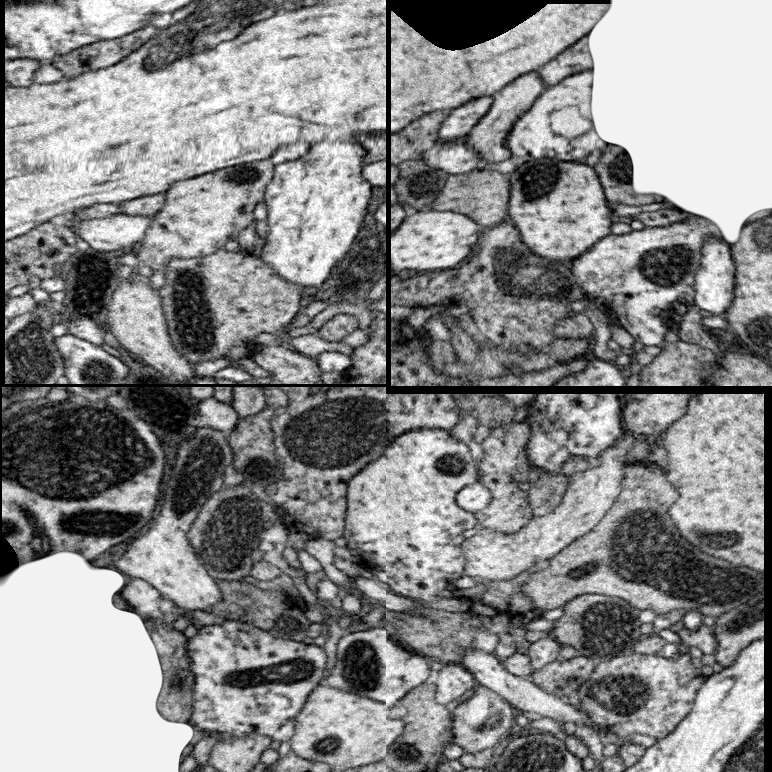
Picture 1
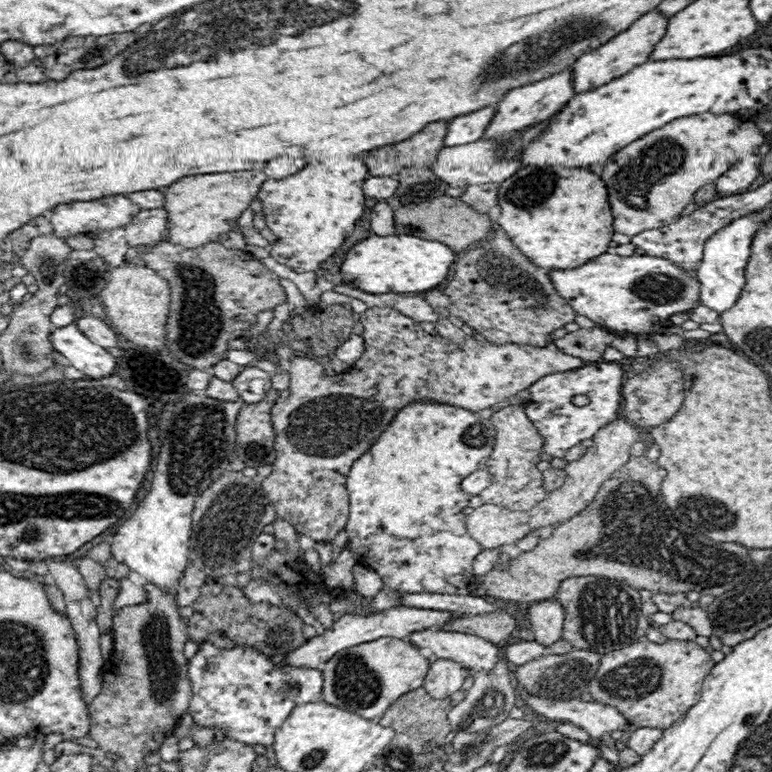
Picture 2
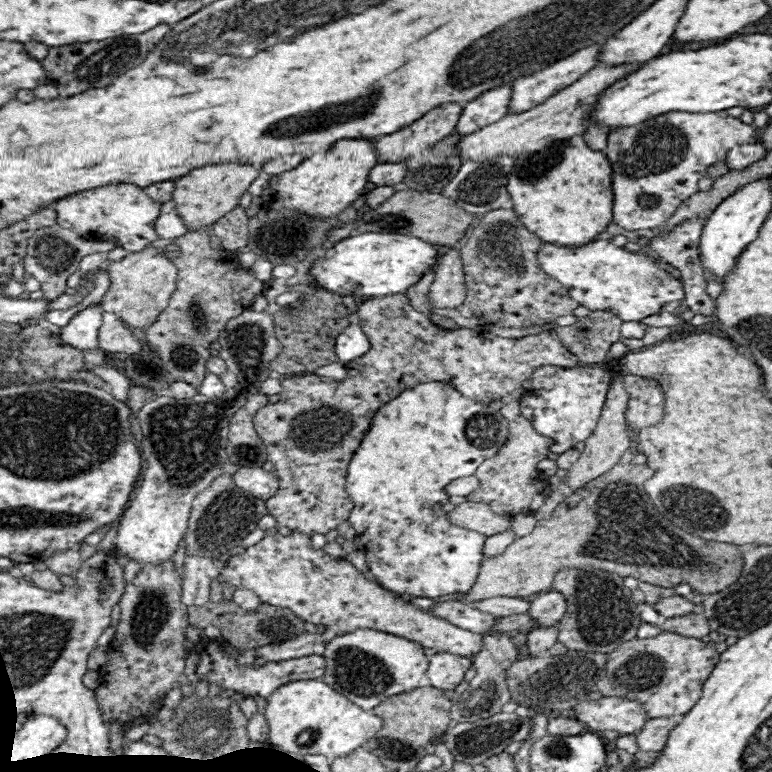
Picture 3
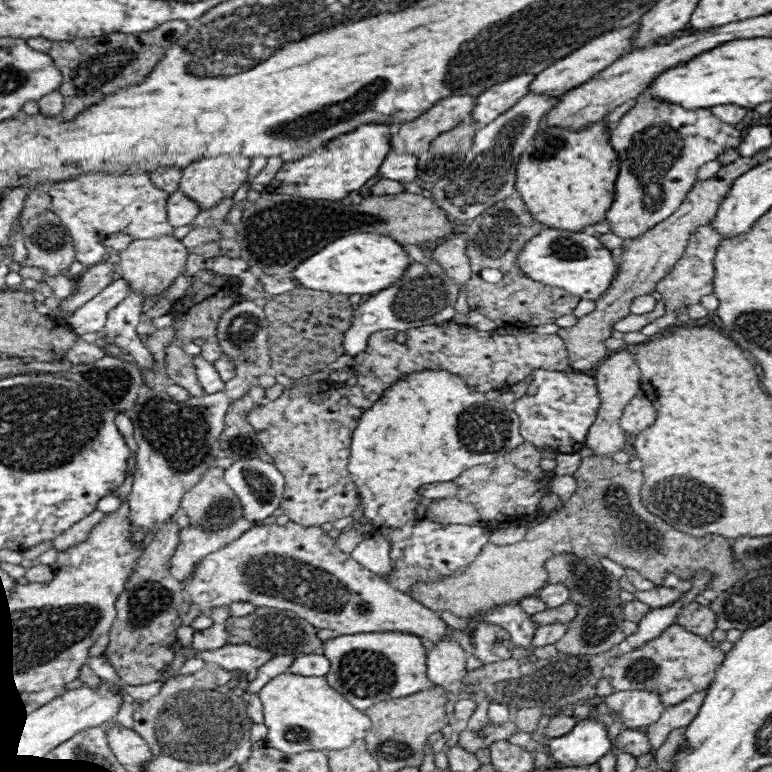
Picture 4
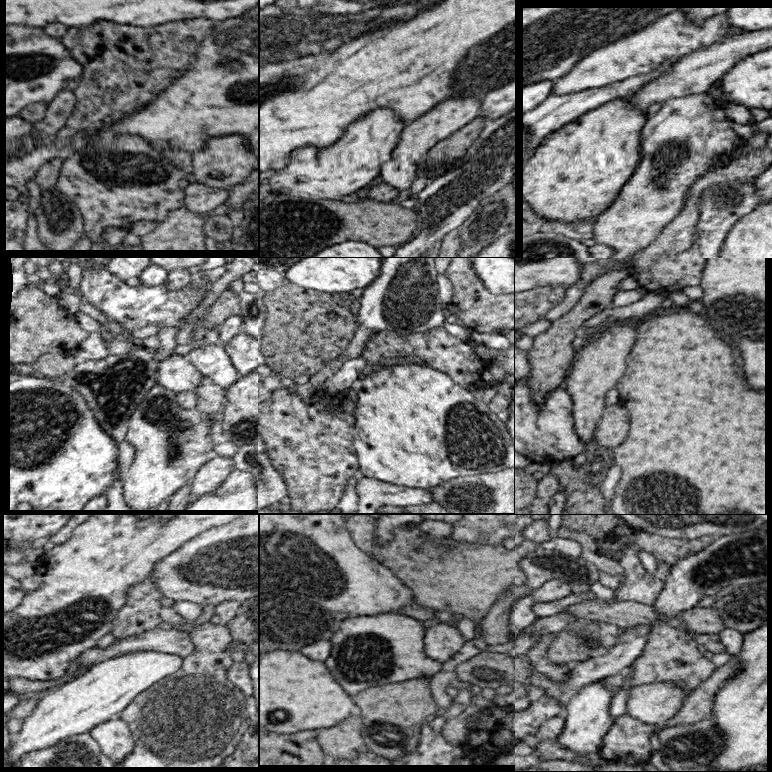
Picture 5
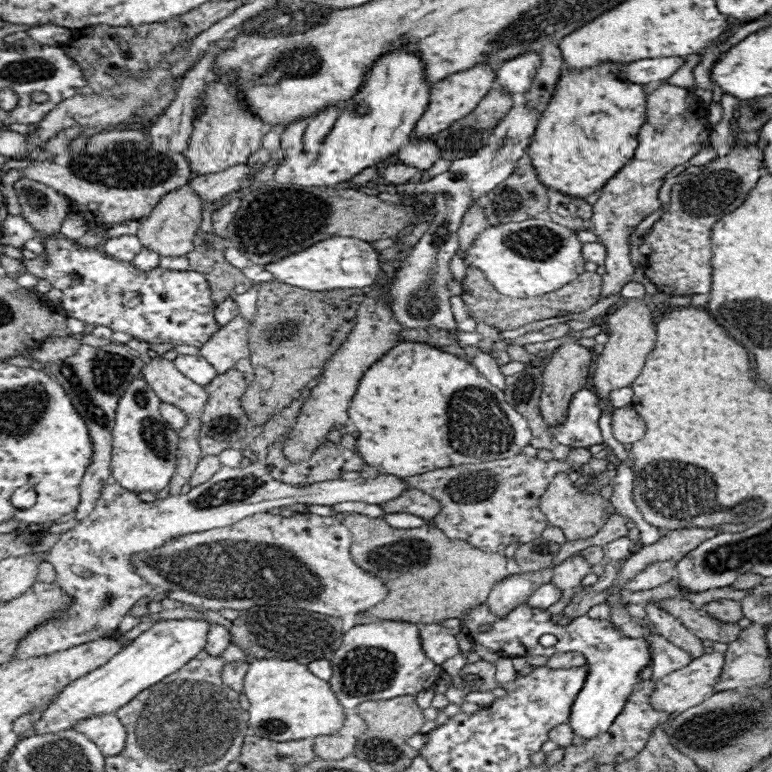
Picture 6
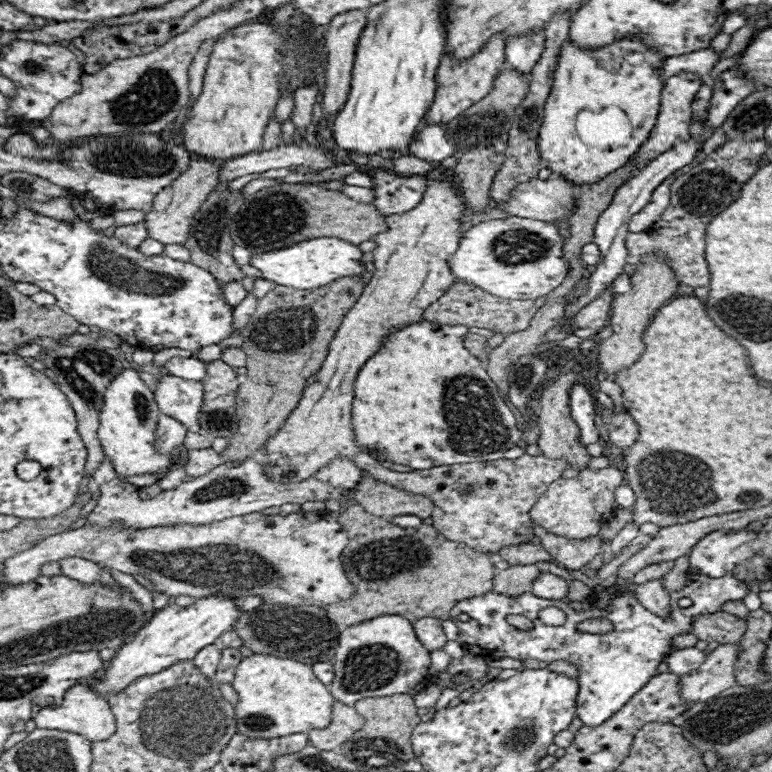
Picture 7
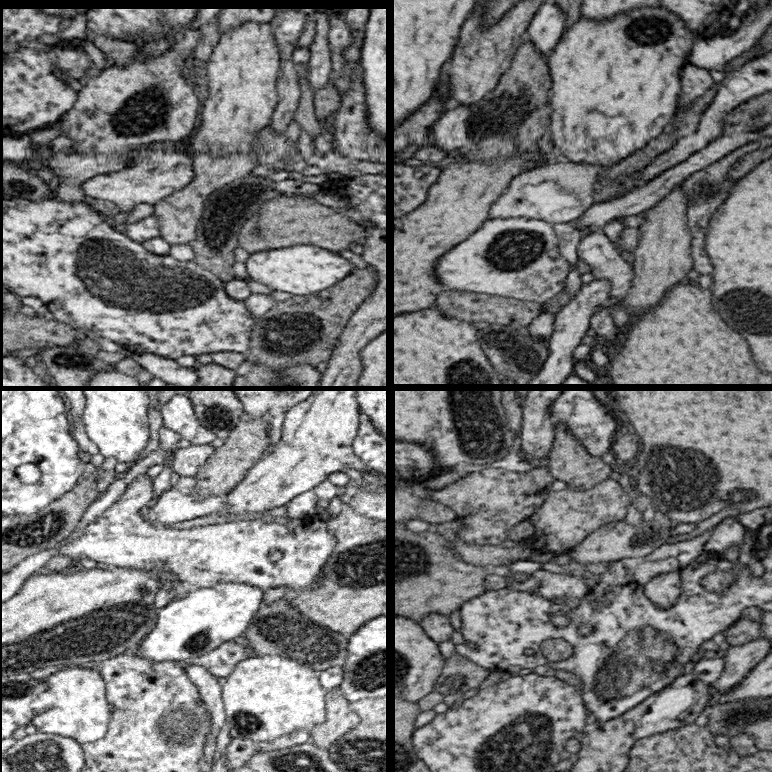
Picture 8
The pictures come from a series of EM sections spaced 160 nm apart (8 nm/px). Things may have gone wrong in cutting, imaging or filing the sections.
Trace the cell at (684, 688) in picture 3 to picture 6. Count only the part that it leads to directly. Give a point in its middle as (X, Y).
(667, 626)

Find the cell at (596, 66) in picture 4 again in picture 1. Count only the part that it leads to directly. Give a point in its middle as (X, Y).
(488, 138)

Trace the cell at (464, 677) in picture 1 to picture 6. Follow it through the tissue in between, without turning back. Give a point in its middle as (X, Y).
(438, 644)

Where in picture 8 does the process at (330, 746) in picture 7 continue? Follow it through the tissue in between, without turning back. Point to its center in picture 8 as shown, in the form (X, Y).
(341, 718)

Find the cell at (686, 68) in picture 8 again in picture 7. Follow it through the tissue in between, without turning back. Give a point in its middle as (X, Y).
(673, 124)

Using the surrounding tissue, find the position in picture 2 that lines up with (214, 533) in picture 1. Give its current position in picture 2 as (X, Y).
(215, 529)

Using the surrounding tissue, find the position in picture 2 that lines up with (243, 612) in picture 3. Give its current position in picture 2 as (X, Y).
(242, 621)

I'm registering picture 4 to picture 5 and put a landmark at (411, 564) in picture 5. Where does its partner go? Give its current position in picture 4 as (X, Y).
(408, 569)

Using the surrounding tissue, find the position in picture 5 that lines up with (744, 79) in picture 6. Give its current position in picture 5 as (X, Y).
(767, 86)

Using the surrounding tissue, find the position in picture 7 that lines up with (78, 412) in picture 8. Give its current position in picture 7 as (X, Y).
(76, 408)

